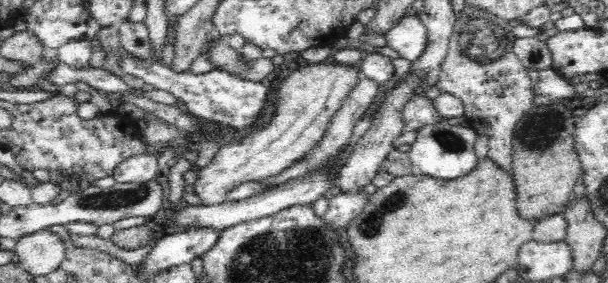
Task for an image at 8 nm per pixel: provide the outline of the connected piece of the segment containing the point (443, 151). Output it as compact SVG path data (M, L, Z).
M447 119L434 123L423 123L414 130L414 143L410 144L407 154L414 167L413 173L437 177L438 179L456 179L470 171L479 160L475 154L477 133L469 127L448 123Z

